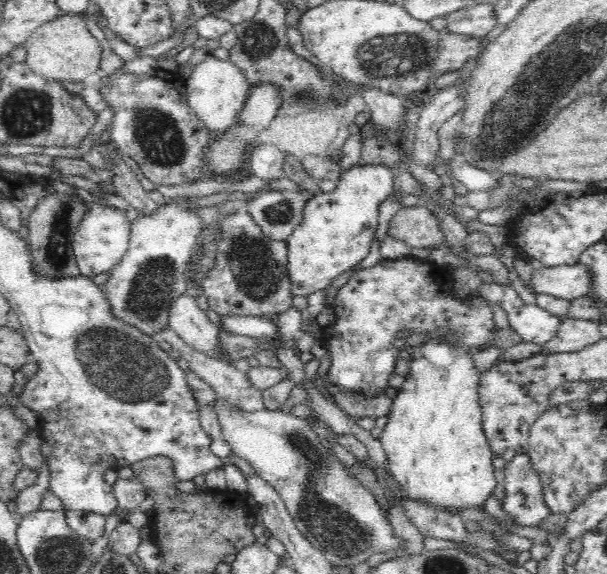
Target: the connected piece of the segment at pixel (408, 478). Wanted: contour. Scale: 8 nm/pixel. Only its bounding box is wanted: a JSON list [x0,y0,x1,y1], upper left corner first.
[379,342,498,514]

